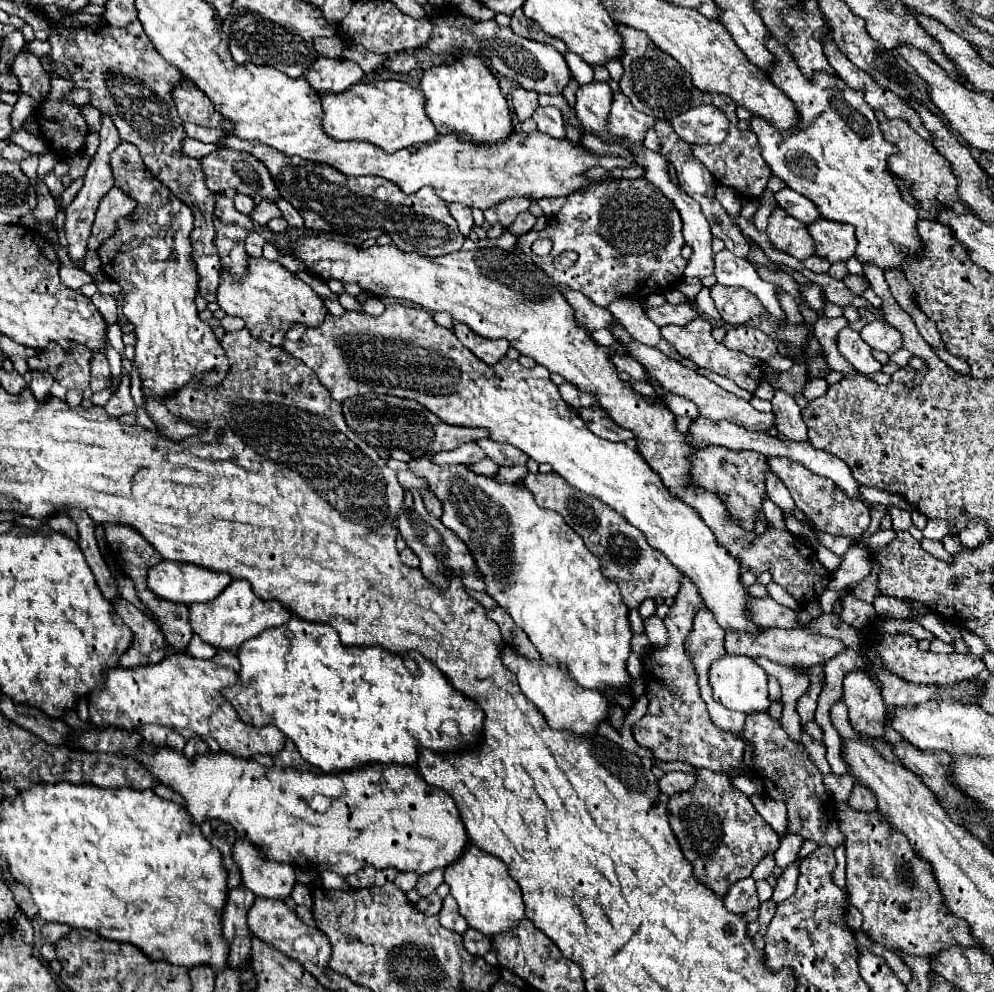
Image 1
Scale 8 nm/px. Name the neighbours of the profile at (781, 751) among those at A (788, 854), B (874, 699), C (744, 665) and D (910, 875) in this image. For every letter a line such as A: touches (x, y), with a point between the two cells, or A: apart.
A: touches (797, 833)
B: apart
C: touches (757, 713)
D: touches (838, 825)

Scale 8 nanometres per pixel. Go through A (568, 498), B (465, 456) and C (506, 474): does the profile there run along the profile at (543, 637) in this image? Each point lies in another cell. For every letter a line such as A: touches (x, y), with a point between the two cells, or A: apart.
A: touches (583, 542)
B: touches (448, 463)
C: touches (507, 481)

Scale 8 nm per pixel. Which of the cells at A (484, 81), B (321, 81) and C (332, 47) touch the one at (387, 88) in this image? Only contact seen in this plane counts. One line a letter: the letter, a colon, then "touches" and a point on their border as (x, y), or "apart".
A: touches (426, 113)
B: touches (341, 91)
C: apart

